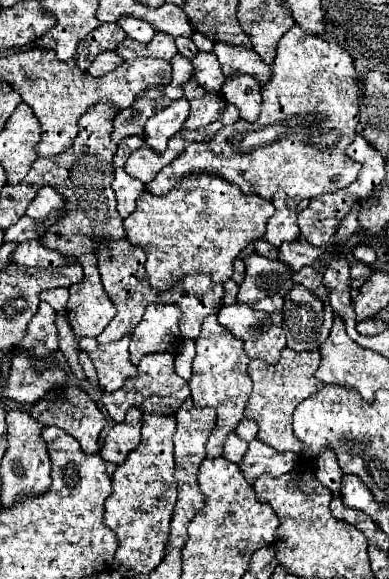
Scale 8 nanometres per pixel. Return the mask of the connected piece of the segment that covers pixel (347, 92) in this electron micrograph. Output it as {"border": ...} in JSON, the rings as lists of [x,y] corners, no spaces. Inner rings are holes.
{"border":[[[294,24],[278,42],[272,80],[262,86],[260,118],[256,122],[238,120],[216,132],[208,142],[192,142],[146,186],[146,190],[166,194],[188,174],[208,172],[244,188],[244,192],[256,192],[264,198],[272,198],[278,188],[284,188],[288,204],[296,208],[304,198],[316,198],[346,188],[360,172],[360,164],[346,156],[346,148],[354,140],[354,128],[358,124],[356,76],[352,58],[344,48],[320,36],[312,36]],[[268,126],[280,128],[276,142],[244,148],[242,140],[248,132],[258,132]]]}

